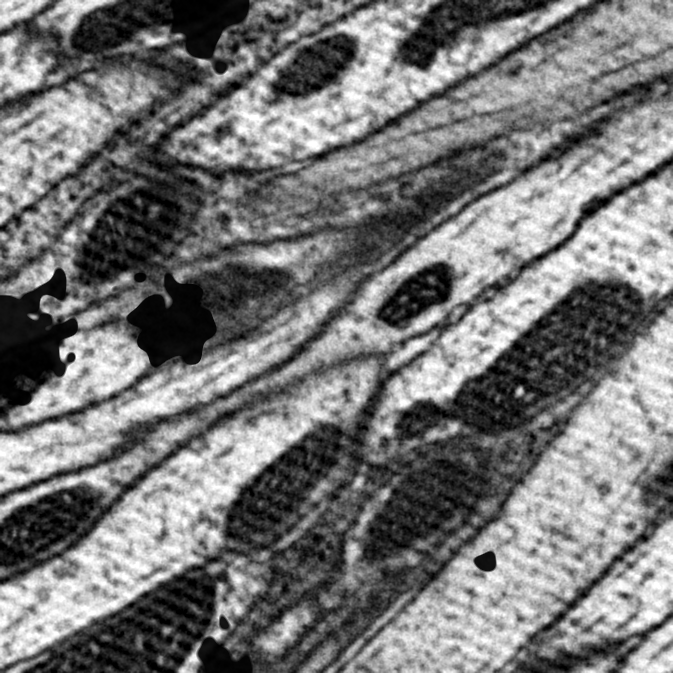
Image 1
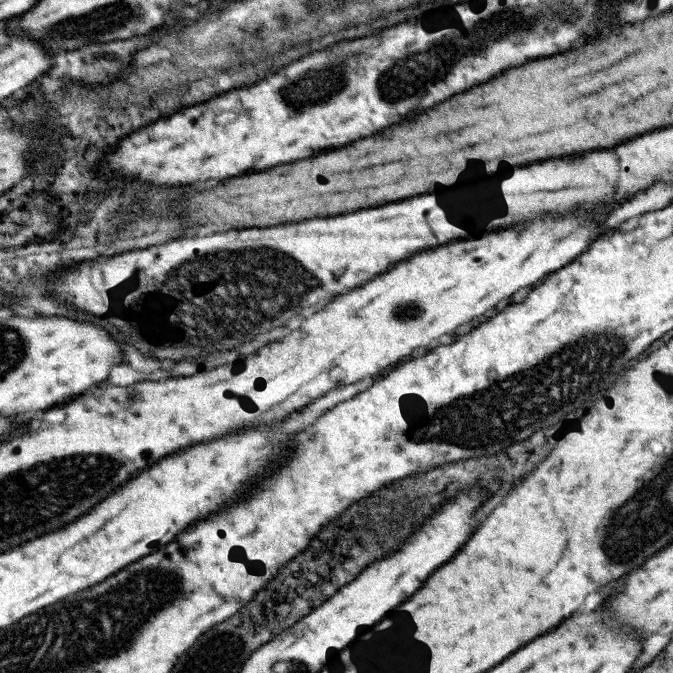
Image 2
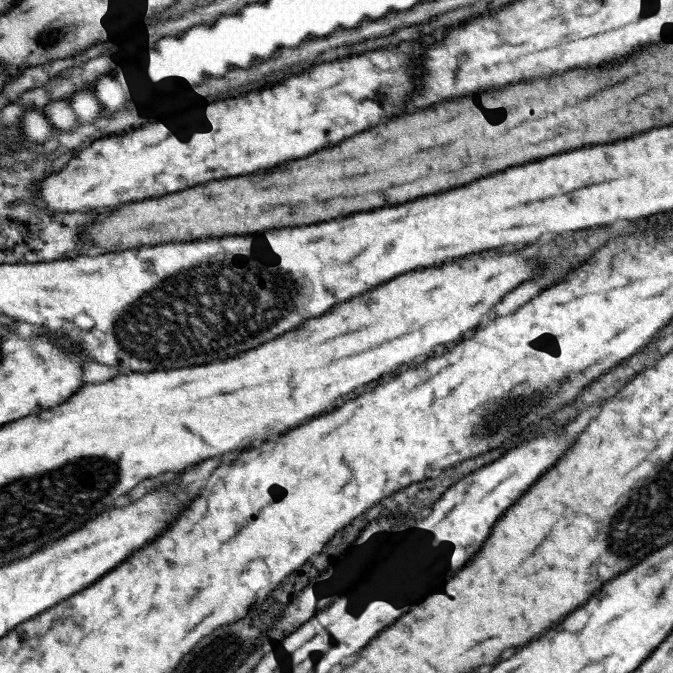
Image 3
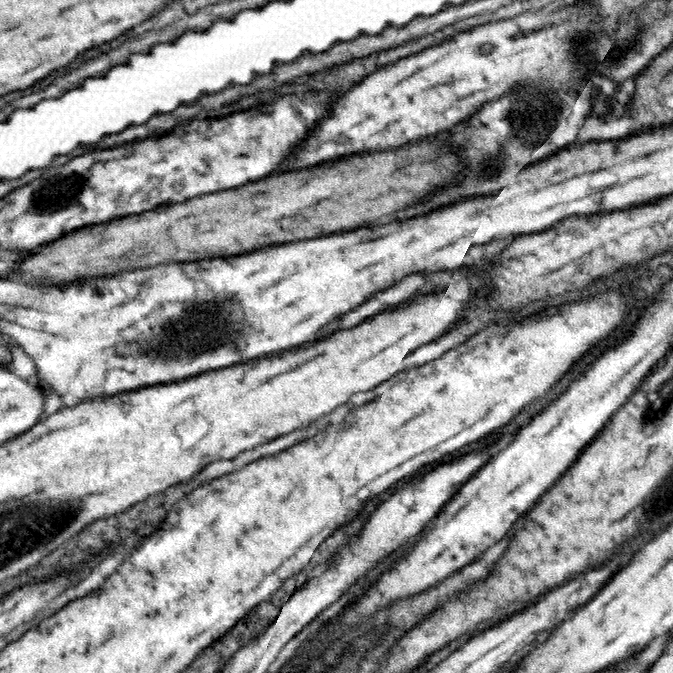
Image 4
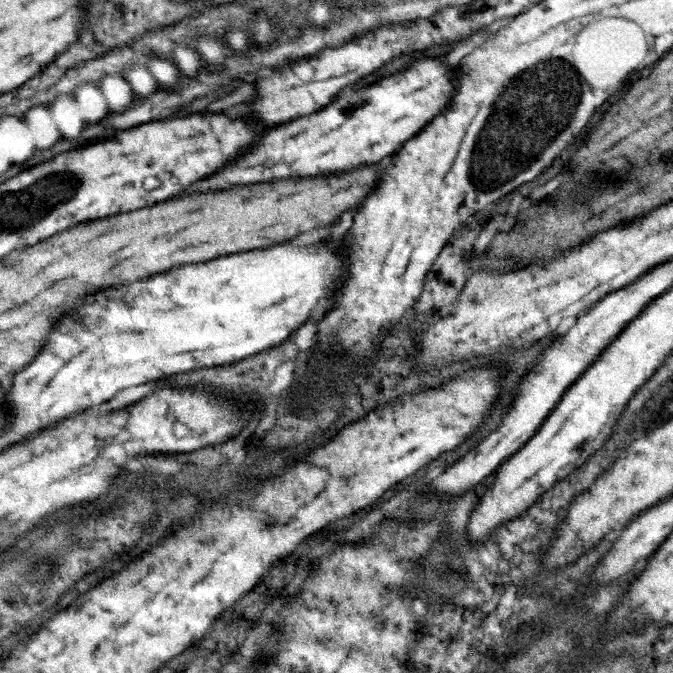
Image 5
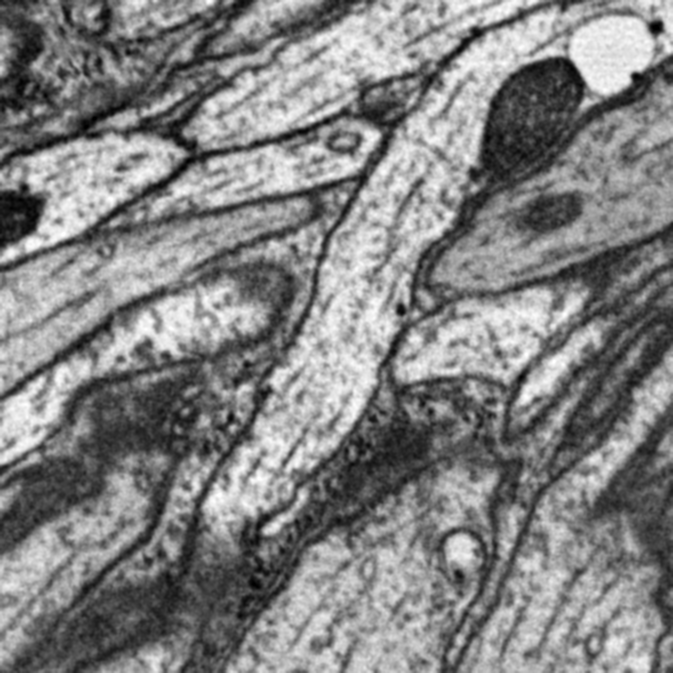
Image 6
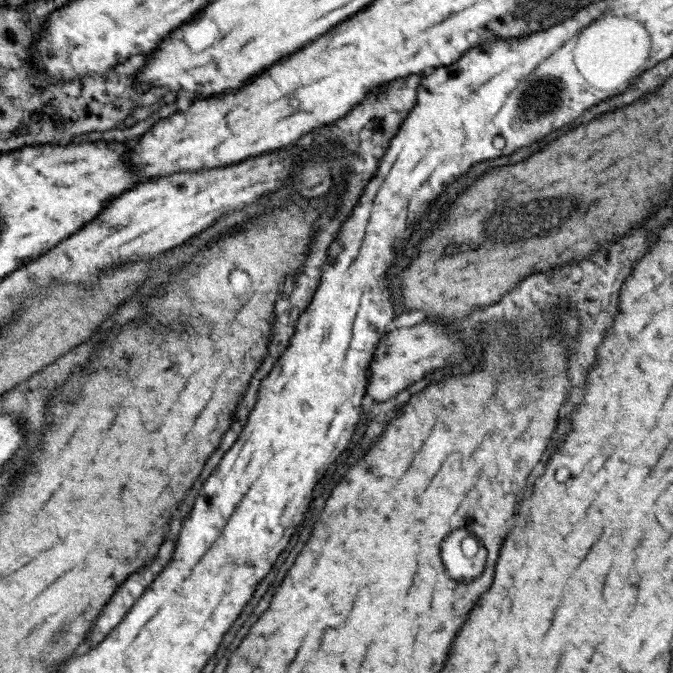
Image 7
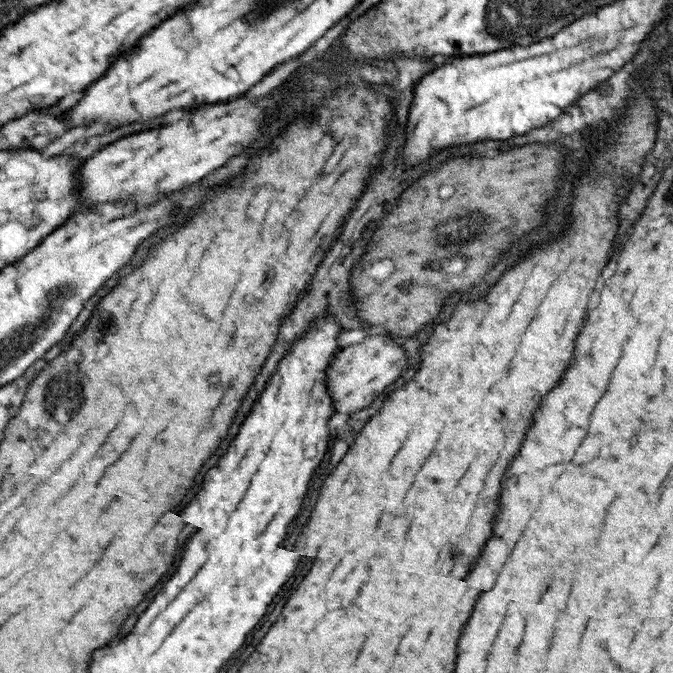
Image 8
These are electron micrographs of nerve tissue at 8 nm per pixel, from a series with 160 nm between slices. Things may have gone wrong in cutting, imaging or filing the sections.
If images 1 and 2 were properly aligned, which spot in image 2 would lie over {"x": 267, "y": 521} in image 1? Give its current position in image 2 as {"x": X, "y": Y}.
{"x": 249, "y": 513}

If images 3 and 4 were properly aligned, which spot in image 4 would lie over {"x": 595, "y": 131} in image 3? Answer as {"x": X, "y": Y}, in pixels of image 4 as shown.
{"x": 602, "y": 120}

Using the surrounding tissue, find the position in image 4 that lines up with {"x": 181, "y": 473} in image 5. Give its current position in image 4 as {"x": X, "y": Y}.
{"x": 174, "y": 484}

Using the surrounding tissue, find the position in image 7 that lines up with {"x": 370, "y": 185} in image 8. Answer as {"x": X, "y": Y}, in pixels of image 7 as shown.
{"x": 382, "y": 187}

